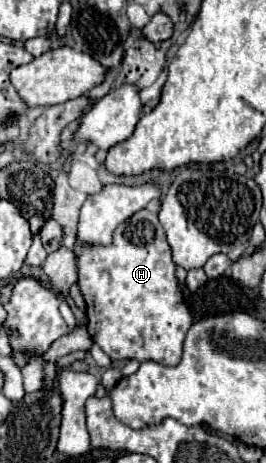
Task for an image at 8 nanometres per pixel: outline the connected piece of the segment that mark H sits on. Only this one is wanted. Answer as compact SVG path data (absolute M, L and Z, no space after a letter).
M139 210L127 222L119 224L111 246L87 246L87 250L77 250L77 268L77 284L87 304L87 330L93 342L111 360L155 360L165 366L179 364L183 340L193 324L193 318L183 302L183 294L175 278L175 264L171 260L171 246L167 244L167 236L155 212Z

